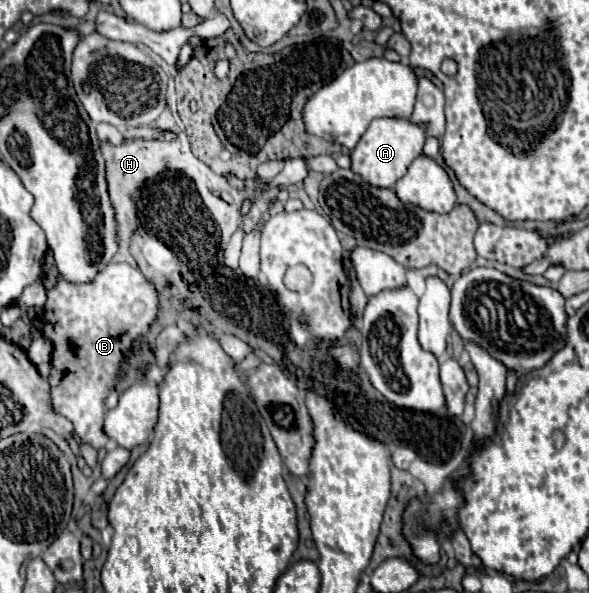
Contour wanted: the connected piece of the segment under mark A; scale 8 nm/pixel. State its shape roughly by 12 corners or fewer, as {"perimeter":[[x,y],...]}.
{"perimeter":[[376,118],[350,152],[352,172],[392,188],[426,132]]}

